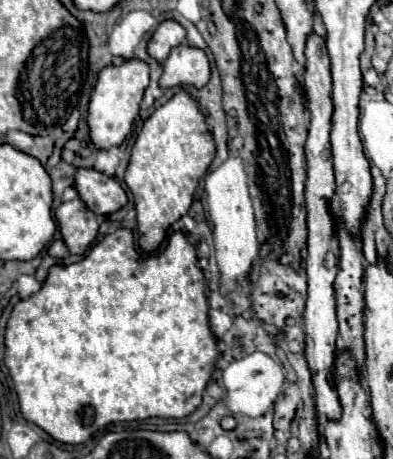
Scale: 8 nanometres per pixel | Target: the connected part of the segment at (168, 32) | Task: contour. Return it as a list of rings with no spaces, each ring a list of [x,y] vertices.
[[[166,19],[158,25],[152,39],[148,41],[148,55],[154,57],[156,61],[164,61],[168,57],[170,49],[184,41],[186,41],[186,29],[180,23]]]

